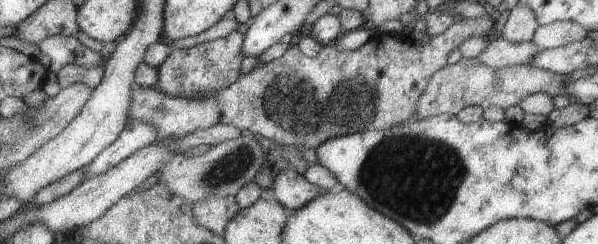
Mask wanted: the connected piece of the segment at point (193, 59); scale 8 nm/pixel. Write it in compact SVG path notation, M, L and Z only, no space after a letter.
M237 30L226 37L204 42L192 48L176 48L168 58L157 68L158 83L171 97L184 95L187 99L198 97L201 93L211 95L235 83L241 75L242 43L244 35Z

